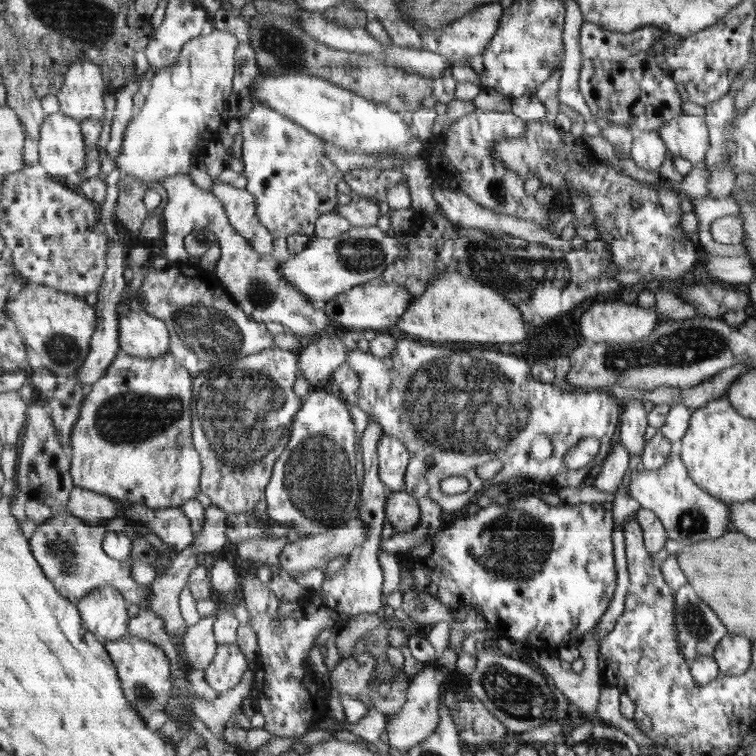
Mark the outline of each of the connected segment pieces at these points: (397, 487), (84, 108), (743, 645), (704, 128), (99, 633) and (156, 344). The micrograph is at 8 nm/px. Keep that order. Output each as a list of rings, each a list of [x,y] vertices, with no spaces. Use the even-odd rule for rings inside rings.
[[[383,432],[377,454],[379,454],[379,478],[387,486],[387,490],[392,492],[405,490],[405,476],[411,460],[407,445],[401,439]]]
[[[81,58],[72,63],[63,79],[61,90],[54,94],[58,101],[59,111],[75,120],[105,118],[105,92],[101,66]],[[82,61],[82,62],[81,62]]]
[[[729,634],[717,646],[715,659],[723,676],[741,676],[752,666],[755,642],[747,636]]]
[[[677,116],[659,128],[658,132],[673,156],[680,156],[692,164],[707,160],[711,136],[704,116]]]
[[[101,585],[78,604],[84,625],[102,642],[117,640],[129,632],[134,610],[121,591],[113,585]]]
[[[122,308],[120,314],[119,345],[131,356],[157,358],[171,353],[167,324],[147,313],[143,308]]]

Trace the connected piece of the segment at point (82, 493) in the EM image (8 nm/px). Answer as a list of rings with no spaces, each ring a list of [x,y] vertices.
[[[75,486],[65,506],[67,512],[85,520],[87,525],[102,525],[122,514],[117,499],[83,487]]]

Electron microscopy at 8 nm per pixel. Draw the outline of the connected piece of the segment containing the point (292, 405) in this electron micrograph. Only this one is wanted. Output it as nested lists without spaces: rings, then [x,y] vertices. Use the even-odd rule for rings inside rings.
[[[275,347],[245,356],[226,369],[203,371],[194,377],[193,438],[202,458],[202,492],[211,498],[212,504],[227,513],[249,512],[269,522],[268,539],[284,538],[291,530],[269,517],[266,490],[277,459],[288,447],[293,420],[303,406],[304,400],[296,393],[298,374],[299,354]]]

